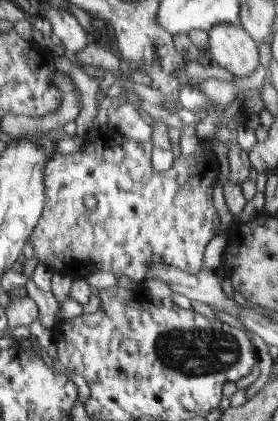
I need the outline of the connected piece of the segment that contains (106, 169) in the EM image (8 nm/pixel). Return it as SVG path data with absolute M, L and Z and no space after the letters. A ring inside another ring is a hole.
M235 112L229 122L217 123L215 138L201 140L197 154L185 154L175 160L172 169L157 170L153 166L153 144L150 141L137 141L108 126L89 131L83 137L84 143L75 154L57 154L44 165L45 206L39 224L29 237L34 257L38 264L45 264L57 273L65 273L73 281L86 279L97 270L113 272L115 276L127 276L142 283L147 279L149 262L165 262L187 274L199 274L205 270L205 246L211 238L224 231L229 217L221 202L221 186L241 184L251 174L247 152L237 138L237 128L247 122L247 114ZM221 142L227 146L229 170L221 162ZM85 196L93 196L97 205L93 210L85 206Z

